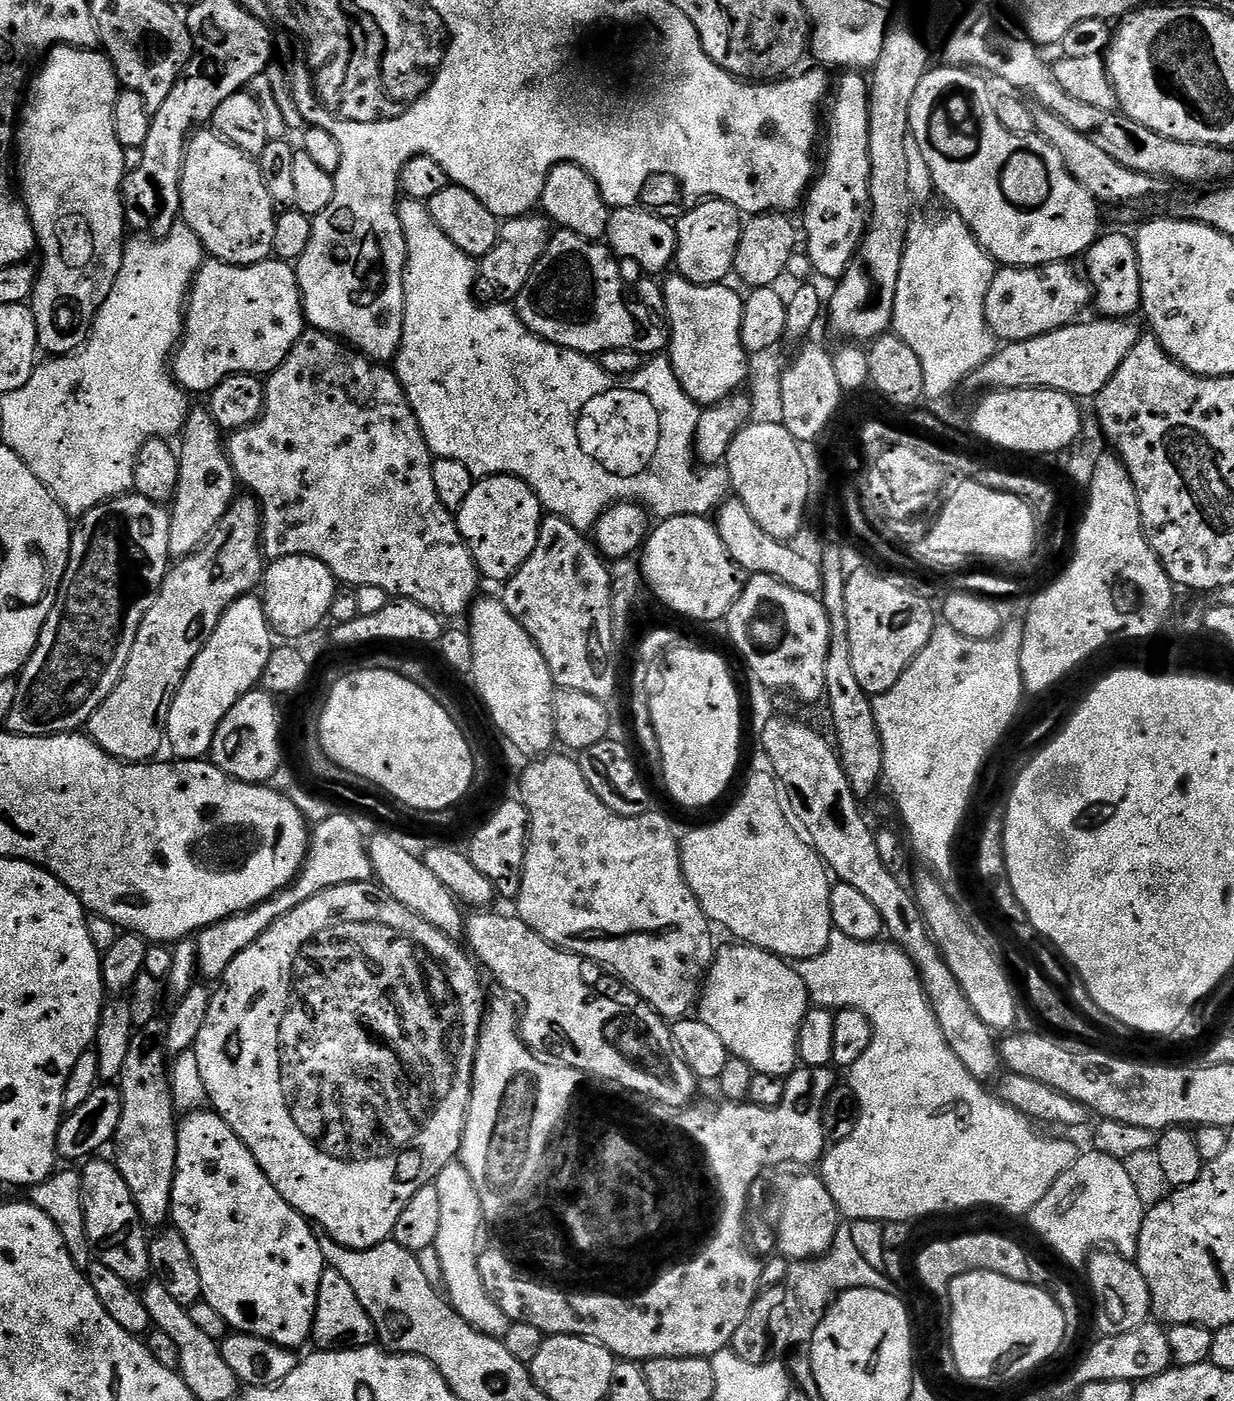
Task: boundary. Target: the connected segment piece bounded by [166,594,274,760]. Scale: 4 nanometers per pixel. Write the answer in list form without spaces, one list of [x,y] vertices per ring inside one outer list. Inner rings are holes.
[[[256,594],[238,597],[222,614],[218,626],[202,646],[198,658],[194,658],[168,711],[166,744],[169,749],[172,747],[173,757],[176,760],[203,760],[211,753],[214,734],[218,730],[222,718],[226,718],[226,714],[230,714],[230,710],[234,710],[237,702],[259,685],[262,670],[266,670],[266,662],[270,662],[273,647],[274,633],[264,613],[263,599]]]

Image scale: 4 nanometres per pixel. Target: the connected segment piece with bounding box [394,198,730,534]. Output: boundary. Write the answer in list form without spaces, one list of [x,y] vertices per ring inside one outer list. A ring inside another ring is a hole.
[[[401,199],[398,204],[401,232],[404,235],[404,321],[402,322],[402,342],[396,351],[394,371],[404,388],[406,398],[414,410],[420,423],[422,434],[426,438],[426,446],[432,451],[433,457],[454,458],[454,462],[462,462],[466,470],[474,478],[485,476],[517,476],[540,499],[541,509],[545,513],[570,522],[578,531],[588,534],[593,531],[598,518],[612,507],[621,502],[639,504],[653,517],[669,520],[672,516],[703,516],[715,513],[720,505],[730,496],[728,470],[724,466],[698,466],[692,443],[698,426],[702,408],[682,390],[678,378],[672,369],[672,362],[667,358],[652,358],[649,362],[641,363],[637,372],[629,376],[612,376],[603,366],[591,356],[583,352],[575,352],[557,344],[546,342],[540,336],[535,336],[525,324],[520,321],[515,307],[504,302],[495,302],[489,308],[479,308],[472,297],[472,287],[478,284],[478,264],[473,257],[467,256],[430,218],[427,203]]]

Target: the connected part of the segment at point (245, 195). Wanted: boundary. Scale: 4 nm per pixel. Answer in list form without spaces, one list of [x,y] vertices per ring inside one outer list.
[[[211,130],[197,131],[184,149],[180,216],[186,227],[200,239],[205,253],[225,264],[257,264],[273,255],[277,213],[270,194],[266,194],[260,165]]]

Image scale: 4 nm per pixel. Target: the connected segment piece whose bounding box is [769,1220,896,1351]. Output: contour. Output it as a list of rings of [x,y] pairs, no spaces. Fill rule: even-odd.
[[[878,1220],[842,1222],[836,1228],[831,1246],[823,1255],[812,1257],[810,1260],[794,1260],[787,1265],[784,1287],[792,1299],[789,1307],[791,1310],[776,1312],[769,1323],[775,1351],[792,1347],[795,1349],[811,1343],[821,1318],[828,1311],[828,1306],[842,1292],[850,1289],[878,1289],[890,1294],[895,1293],[893,1282],[877,1269],[882,1267],[884,1259],[890,1256],[890,1252],[883,1248],[883,1228],[883,1223]]]

